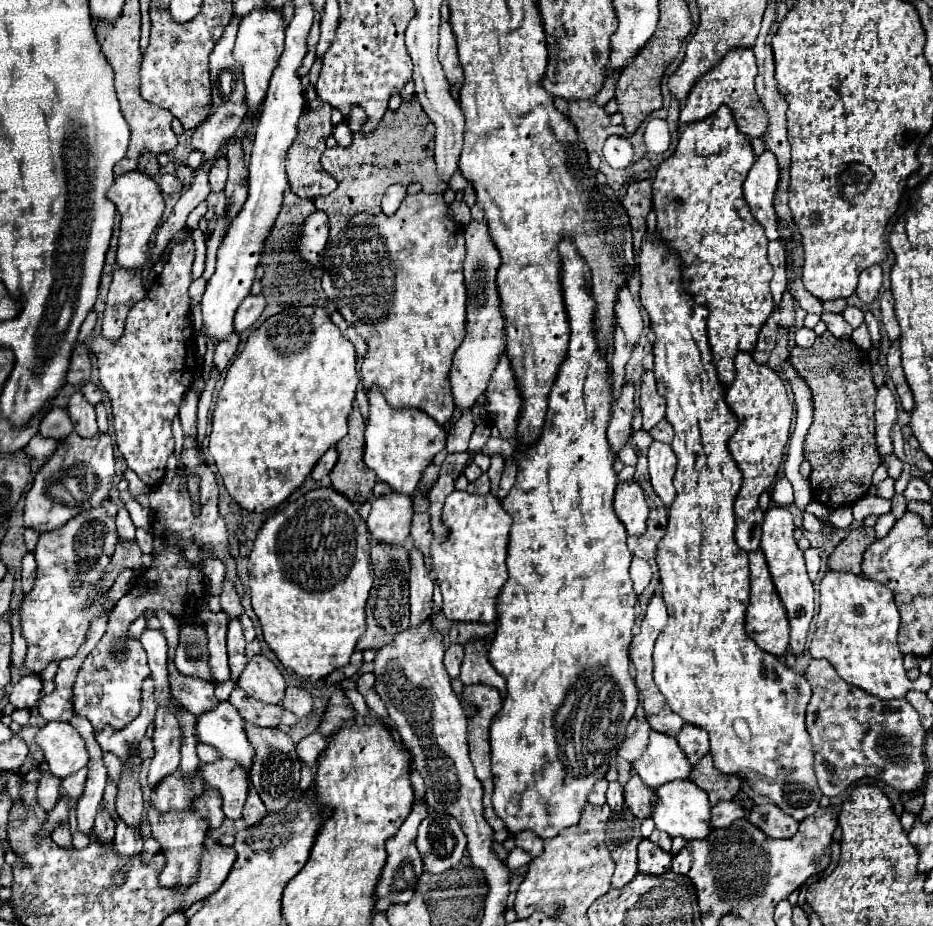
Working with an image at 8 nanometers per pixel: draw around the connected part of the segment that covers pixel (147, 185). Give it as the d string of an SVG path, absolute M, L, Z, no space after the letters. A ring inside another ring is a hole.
M132 171L132 173L124 173L114 179L114 185L108 191L108 199L118 207L118 213L122 217L116 265L122 269L140 269L140 267L144 267L144 263L148 259L146 253L148 253L150 237L162 221L162 213L164 213L162 191L154 179L144 177L144 173L140 173L140 171Z

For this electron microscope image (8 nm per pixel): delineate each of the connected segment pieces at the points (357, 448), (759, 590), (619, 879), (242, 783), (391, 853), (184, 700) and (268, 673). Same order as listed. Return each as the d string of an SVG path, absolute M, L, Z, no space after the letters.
M354 407L348 415L348 433L336 443L338 461L330 473L332 487L356 505L372 499L372 489L376 485L376 475L362 461L364 427L360 409Z
M758 551L748 553L750 559L750 605L746 611L746 633L756 641L756 645L772 655L784 655L790 641L790 623L788 613L776 595L776 587L772 583L772 577L768 573L768 565L764 561L764 555Z
M628 809L614 811L606 825L606 845L616 861L612 887L620 889L638 873L636 847L640 843L640 821L628 817Z
M218 759L200 767L204 789L216 789L222 795L222 811L230 819L238 819L248 795L248 777L234 761Z
M414 801L414 807L410 811L410 815L406 817L406 821L402 823L402 827L396 831L394 837L390 837L386 841L386 853L388 853L388 861L386 861L386 867L376 883L376 891L374 891L374 899L388 899L390 903L400 903L400 905L406 905L414 893L416 893L416 885L418 885L418 879L422 875L422 857L416 849L416 829L420 825L420 821L426 817L426 805L420 803L420 801Z
M173 663L168 665L168 672L172 697L180 701L194 715L200 715L218 705L218 699L214 697L212 681L206 681L200 677L186 677L176 671Z
M266 655L250 657L236 683L262 703L280 703L286 691L286 681L280 669Z

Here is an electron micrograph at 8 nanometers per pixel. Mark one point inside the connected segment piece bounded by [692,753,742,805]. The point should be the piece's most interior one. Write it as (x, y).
(720, 787)

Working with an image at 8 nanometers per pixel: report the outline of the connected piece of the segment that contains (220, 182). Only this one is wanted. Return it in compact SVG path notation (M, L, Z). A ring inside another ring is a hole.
M216 157L214 165L212 165L212 169L210 169L210 175L208 175L208 179L210 179L210 191L212 191L212 193L222 193L222 191L224 191L226 173L228 173L226 169L228 169L226 159L224 159L224 157Z

